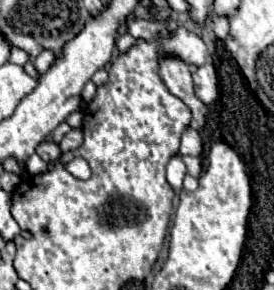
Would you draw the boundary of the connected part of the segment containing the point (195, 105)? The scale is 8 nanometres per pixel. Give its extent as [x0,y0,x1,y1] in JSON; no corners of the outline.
[161,59,207,129]

